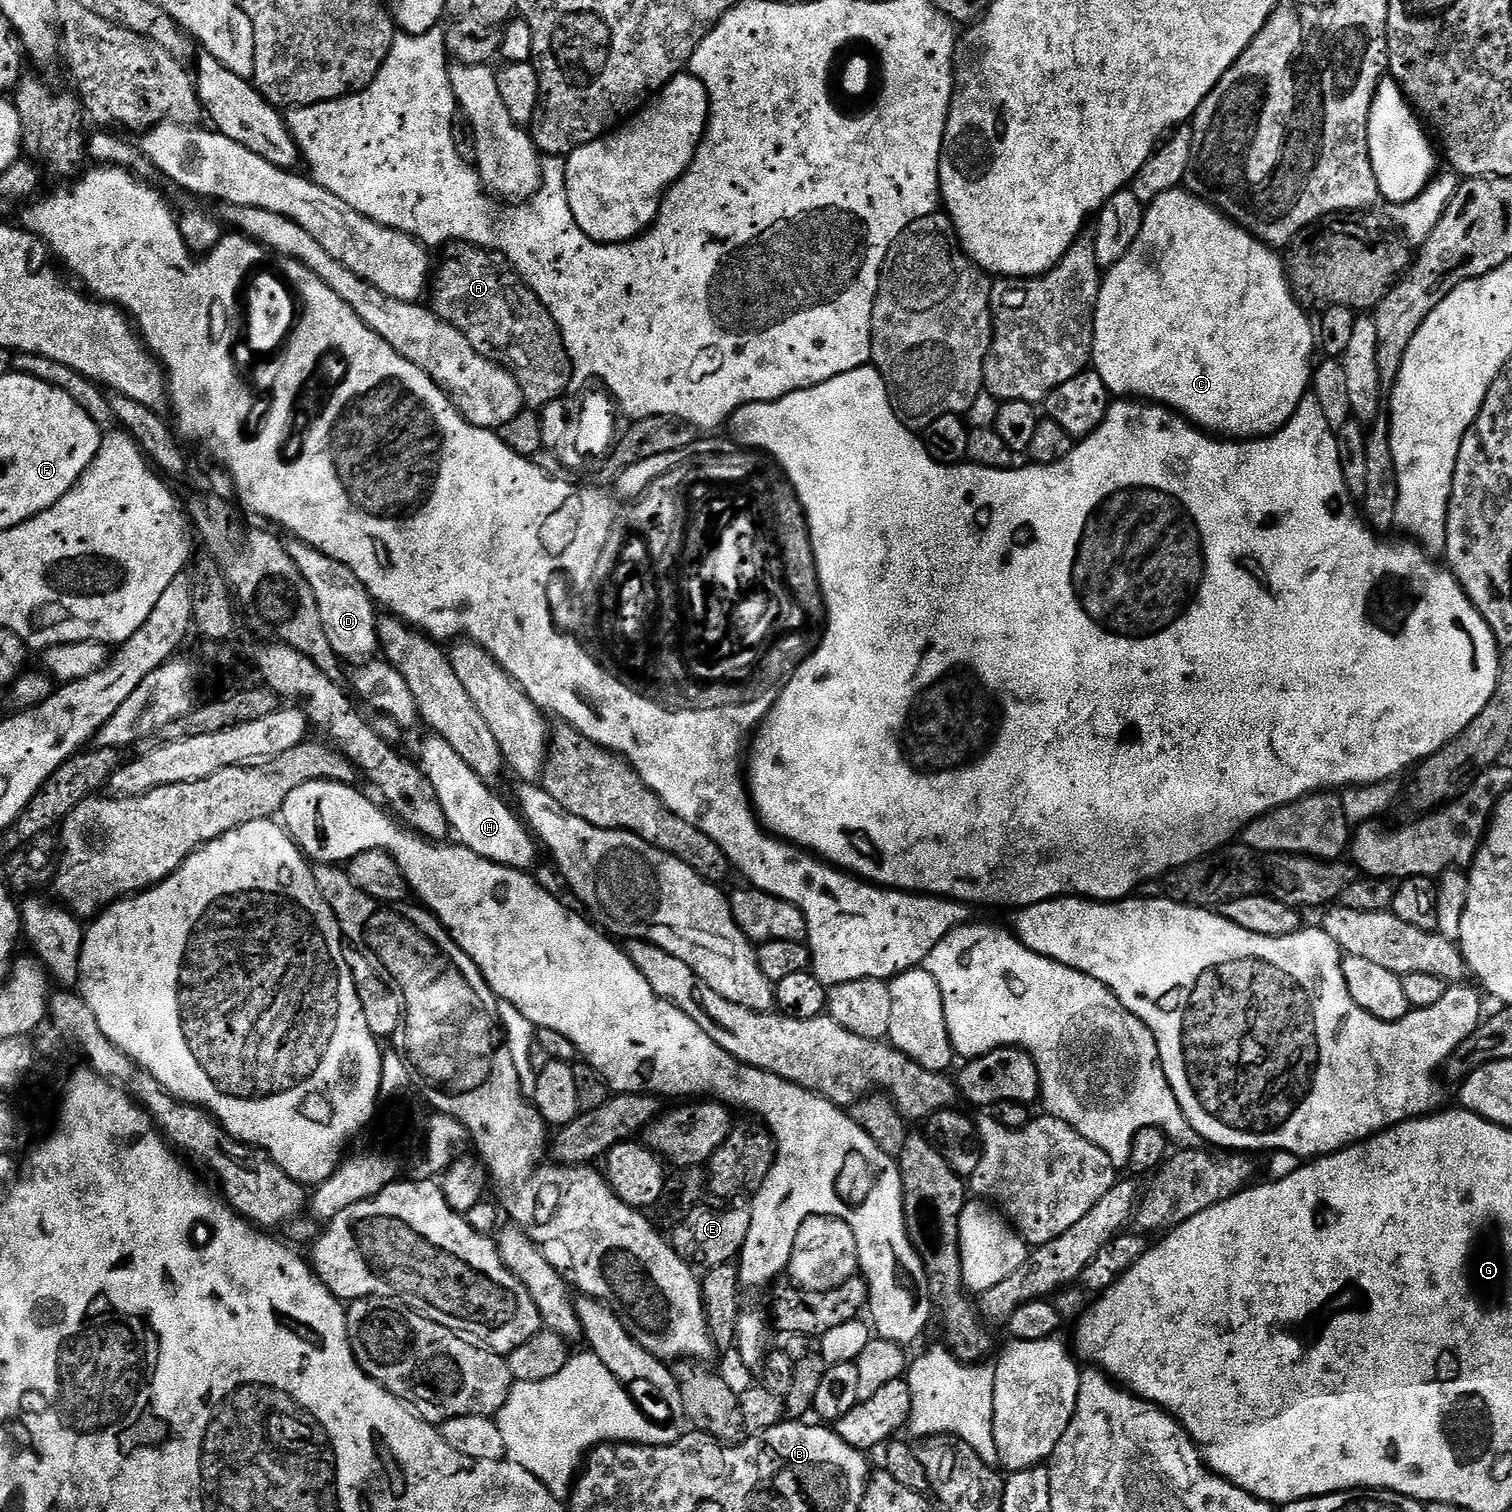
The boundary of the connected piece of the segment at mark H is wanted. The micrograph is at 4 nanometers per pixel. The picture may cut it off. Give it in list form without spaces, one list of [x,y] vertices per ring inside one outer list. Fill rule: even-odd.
[[[432,734],[429,737],[424,744],[424,753],[418,757],[418,763],[434,786],[438,800],[442,802],[455,839],[474,854],[492,860],[495,864],[521,870],[531,869],[538,846],[524,820],[515,811],[512,813],[504,805],[503,798],[495,796],[487,782],[478,778],[478,774],[474,774],[474,770],[470,770],[470,766],[462,762],[462,757],[454,751],[454,746],[450,746],[438,735]]]

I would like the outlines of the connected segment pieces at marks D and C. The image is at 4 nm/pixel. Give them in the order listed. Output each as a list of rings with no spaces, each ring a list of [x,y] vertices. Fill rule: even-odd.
[[[292,538],[285,543],[287,553],[293,558],[298,570],[302,570],[302,578],[310,582],[310,590],[314,590],[314,598],[318,598],[318,614],[322,614],[322,626],[326,626],[326,638],[330,638],[330,646],[341,661],[356,660],[367,662],[377,655],[380,648],[378,631],[378,608],[366,586],[346,566],[336,559],[322,554],[301,540]]]
[[[1183,187],[1170,190],[1147,205],[1138,238],[1134,238],[1130,250],[1126,250],[1121,260],[1103,273],[1100,281],[1091,367],[1100,375],[1102,382],[1106,382],[1109,393],[1116,398],[1135,398],[1170,408],[1179,412],[1195,427],[1224,438],[1263,438],[1272,436],[1282,426],[1286,426],[1286,422],[1290,422],[1290,418],[1298,410],[1302,398],[1309,395],[1314,371],[1312,351],[1317,351],[1318,336],[1314,331],[1313,321],[1312,324],[1308,321],[1309,313],[1292,297],[1288,277],[1284,275],[1283,259],[1272,252],[1275,251],[1269,245],[1251,236],[1217,208],[1213,208],[1205,200],[1199,200],[1193,192]]]

